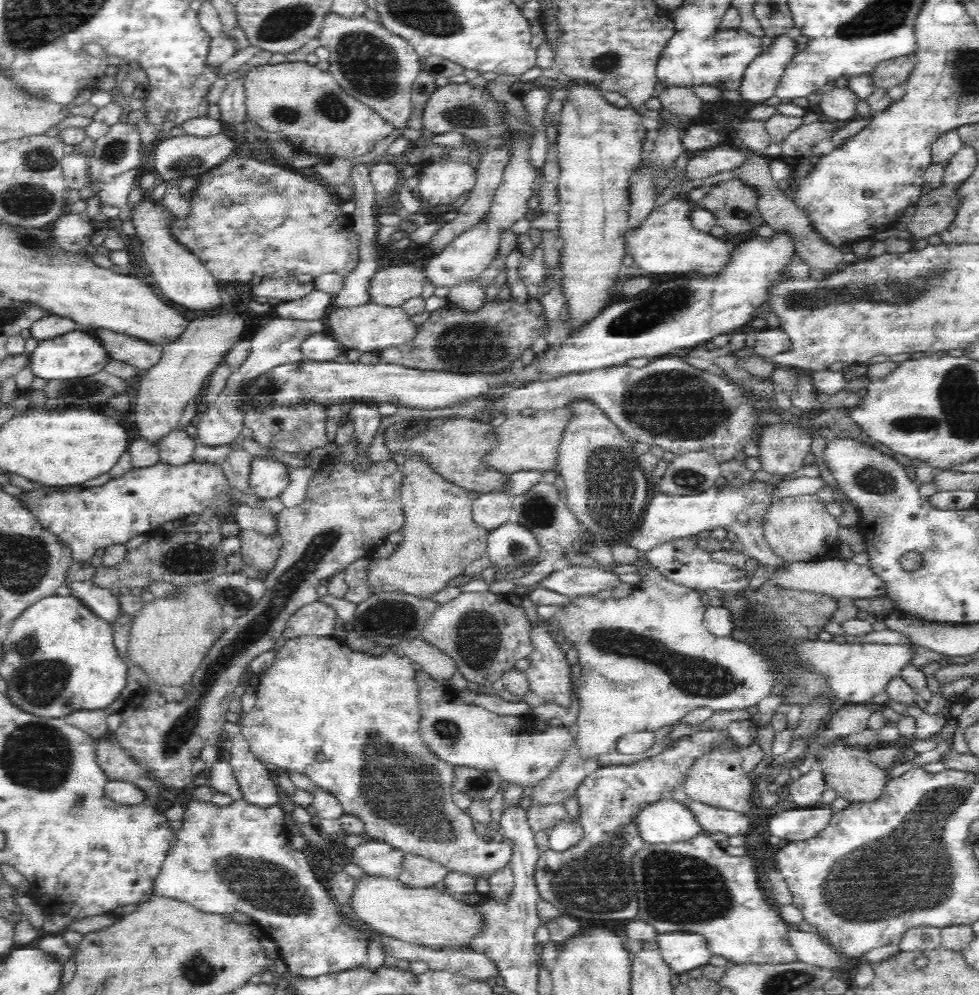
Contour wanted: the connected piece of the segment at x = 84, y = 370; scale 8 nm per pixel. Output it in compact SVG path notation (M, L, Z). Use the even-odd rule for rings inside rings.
M72 331L52 340L39 342L31 354L27 354L28 370L33 377L47 381L67 381L90 376L100 372L108 360L108 355L100 343L82 331Z

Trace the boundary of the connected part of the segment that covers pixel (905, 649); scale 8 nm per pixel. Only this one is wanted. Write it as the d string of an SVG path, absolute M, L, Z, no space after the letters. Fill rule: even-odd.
M849 640L841 645L835 641L812 641L798 648L799 660L807 659L820 674L825 674L833 696L847 705L871 704L872 698L884 692L890 678L898 675L902 666L911 661L911 646L890 646L876 643L860 643Z

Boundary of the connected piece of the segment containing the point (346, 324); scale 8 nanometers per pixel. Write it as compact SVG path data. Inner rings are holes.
M361 303L360 306L333 307L324 319L324 332L346 350L374 352L392 347L412 338L416 327L408 320L401 307L380 306L376 303Z

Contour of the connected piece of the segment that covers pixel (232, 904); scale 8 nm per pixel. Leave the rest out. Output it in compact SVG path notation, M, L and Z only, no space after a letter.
M243 798L239 801L232 801L226 806L218 806L212 801L195 800L190 801L184 806L184 814L182 827L172 832L172 842L168 844L168 850L164 854L164 860L160 864L160 870L156 872L156 878L153 878L152 892L159 897L176 899L177 901L187 902L196 906L198 910L204 910L208 914L232 914L233 912L244 912L253 919L261 931L270 935L279 947L280 958L286 963L287 975L290 978L300 977L303 979L316 979L319 977L327 977L330 974L342 974L350 972L350 970L362 970L364 966L368 966L368 958L371 957L370 942L367 936L355 930L354 927L346 921L342 913L336 911L335 901L329 897L327 887L324 887L315 877L310 864L306 859L304 850L293 849L288 843L289 831L287 830L287 820L289 814L279 805L272 805L268 808L262 808L255 804L246 802Z

